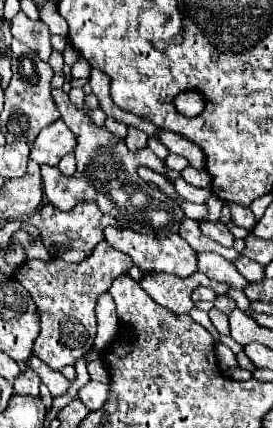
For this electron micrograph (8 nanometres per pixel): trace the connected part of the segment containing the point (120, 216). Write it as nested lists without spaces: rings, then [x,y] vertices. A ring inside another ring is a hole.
[[[61,87],[53,89],[51,95],[53,95],[57,109],[61,111],[61,119],[77,137],[77,147],[75,147],[77,171],[71,177],[63,177],[57,167],[41,165],[43,187],[47,199],[53,205],[57,205],[57,209],[61,209],[61,211],[69,211],[75,203],[79,203],[83,199],[95,199],[99,203],[101,211],[115,217],[121,223],[121,227],[127,227],[127,229],[133,229],[139,233],[149,233],[149,235],[177,233],[177,223],[183,219],[181,207],[177,203],[173,203],[173,199],[169,199],[165,193],[151,189],[137,175],[139,165],[147,165],[149,169],[161,171],[165,175],[165,171],[167,171],[165,161],[161,161],[149,147],[129,151],[129,147],[125,145],[123,139],[119,139],[105,127],[97,127],[87,113],[79,111],[69,101],[69,95]],[[173,205],[175,205],[175,215],[173,215]]]

